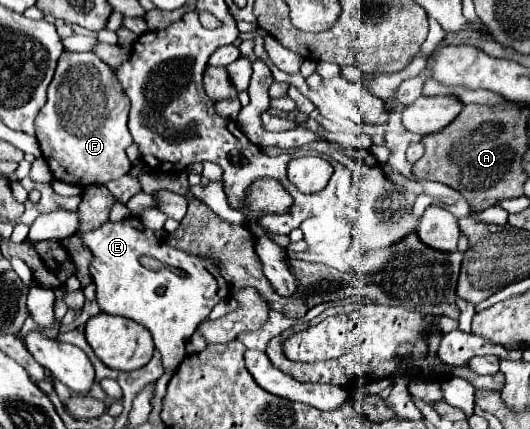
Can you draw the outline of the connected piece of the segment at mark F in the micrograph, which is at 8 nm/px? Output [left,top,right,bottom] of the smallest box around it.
[36,51,132,185]

